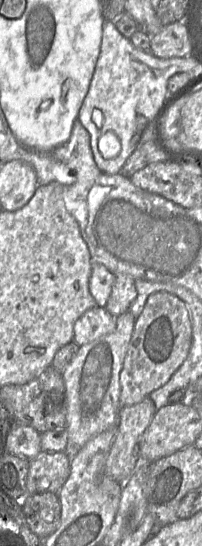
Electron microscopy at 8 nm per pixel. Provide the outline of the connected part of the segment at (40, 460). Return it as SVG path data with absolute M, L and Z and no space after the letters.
M67 452L40 453L30 460L26 477L28 494L58 493L68 479L71 468L71 455Z

